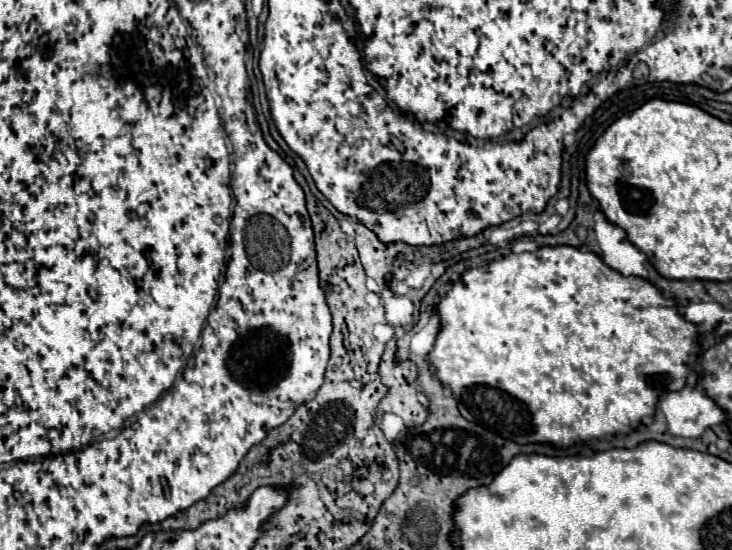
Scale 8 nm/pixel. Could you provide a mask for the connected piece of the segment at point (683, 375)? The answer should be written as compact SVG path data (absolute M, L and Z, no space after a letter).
M542 246L534 252L508 254L486 266L468 268L464 270L462 278L454 282L442 296L442 300L434 306L434 312L440 318L440 332L436 336L432 352L428 354L428 360L436 368L436 378L454 392L454 398L458 400L460 412L466 420L518 444L548 442L558 448L568 448L570 444L596 440L606 434L628 434L640 424L644 416L654 416L660 392L674 392L686 386L686 380L692 374L692 368L688 364L696 360L700 350L694 342L694 338L698 336L698 328L678 314L678 304L674 300L666 300L648 280L622 276L616 270L608 268L596 254L582 252L580 248L572 246Z

